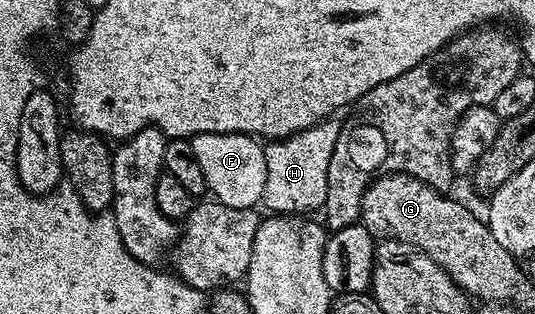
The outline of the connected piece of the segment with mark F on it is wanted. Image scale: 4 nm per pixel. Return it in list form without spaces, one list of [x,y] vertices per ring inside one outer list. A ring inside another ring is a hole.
[[[200,133],[189,139],[195,159],[202,168],[205,187],[213,199],[239,210],[257,207],[266,183],[266,156],[263,145],[253,136],[242,133]]]

